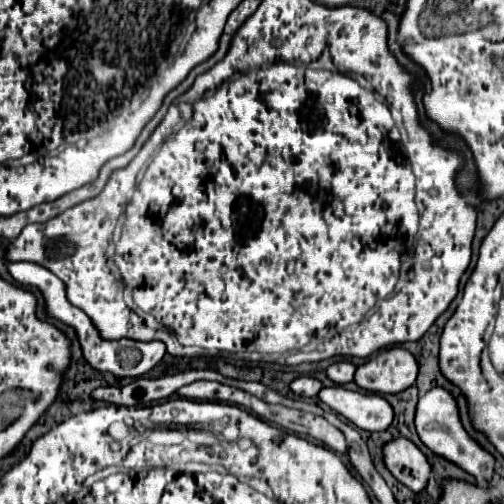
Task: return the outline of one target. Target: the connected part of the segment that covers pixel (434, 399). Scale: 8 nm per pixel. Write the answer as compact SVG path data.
M434 386L432 390L428 390L424 396L420 396L418 400L418 408L416 408L416 430L420 440L438 456L444 456L446 460L458 464L460 468L464 468L468 474L476 476L476 478L486 478L488 482L492 482L494 476L494 456L490 452L486 452L462 426L460 422L460 410L458 410L458 402L452 396L452 392L448 392L442 386Z

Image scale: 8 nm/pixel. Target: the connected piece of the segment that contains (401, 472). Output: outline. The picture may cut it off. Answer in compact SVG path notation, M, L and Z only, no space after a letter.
M392 438L382 448L384 464L392 476L414 492L422 492L428 480L430 464L422 450L408 438Z

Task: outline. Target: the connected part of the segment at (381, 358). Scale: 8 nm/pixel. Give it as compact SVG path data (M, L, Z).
M402 346L380 350L356 368L354 382L376 394L398 394L416 382L418 362Z

